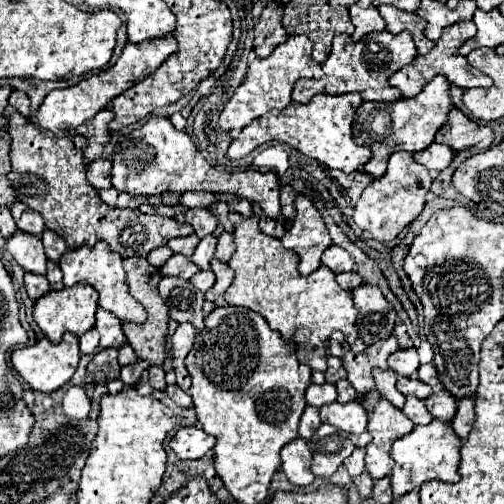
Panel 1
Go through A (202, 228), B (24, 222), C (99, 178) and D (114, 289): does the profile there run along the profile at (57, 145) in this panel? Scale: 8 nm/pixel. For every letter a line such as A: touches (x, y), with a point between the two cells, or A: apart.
A: touches (185, 223)
B: touches (35, 210)
C: touches (88, 180)
D: touches (94, 245)

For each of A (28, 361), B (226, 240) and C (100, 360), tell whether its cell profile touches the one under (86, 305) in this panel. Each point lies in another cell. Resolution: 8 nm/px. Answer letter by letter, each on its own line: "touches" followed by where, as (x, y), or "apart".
A: touches (61, 337)
B: apart
C: apart

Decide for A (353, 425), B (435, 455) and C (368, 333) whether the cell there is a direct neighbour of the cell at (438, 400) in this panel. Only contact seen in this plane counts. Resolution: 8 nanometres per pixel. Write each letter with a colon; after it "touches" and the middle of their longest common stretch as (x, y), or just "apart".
A: apart
B: touches (442, 421)
C: apart

